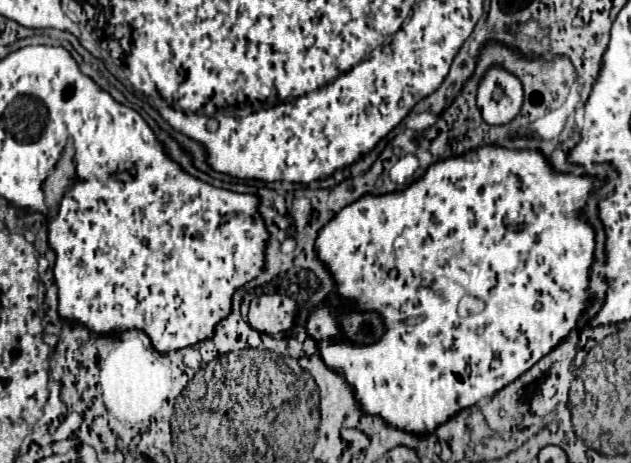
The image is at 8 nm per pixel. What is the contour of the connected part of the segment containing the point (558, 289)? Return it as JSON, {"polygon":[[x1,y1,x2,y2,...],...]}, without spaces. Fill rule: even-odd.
{"polygon":[[486,144,476,150,470,150,462,156,448,156,424,172,416,182,406,186,404,190,380,194,380,196,362,196,360,200,344,206,324,228,320,228,314,248,316,256,320,256,320,262,324,268,328,268,330,276,334,278,334,292,348,300,358,310,372,310,378,314,380,320,384,320,384,336,376,344,356,344,344,336,344,330,340,328,340,322,336,320,340,304,332,304,330,298,322,300,318,306,314,306,306,320,306,332,308,338,312,338,318,346,320,358,328,368,344,376,344,380,350,384,356,402,360,404,362,412,368,416,380,416,388,426,416,434,416,436,428,436,434,434,440,424,446,424,456,412,470,408,478,404,482,398,496,396,504,386,512,384,516,378,520,378,526,370,530,370,540,358,550,354,560,342,564,342,572,328,578,324,580,316,588,310,590,298,586,296,588,282,590,282,590,268,594,264,594,244,596,234,592,224,582,216,582,210,586,206,586,200,596,188,602,188,606,180,602,176,590,176,590,174,564,174,558,172,550,162,548,156,540,150,508,150,496,144],[464,294,472,294,476,298,482,298,486,302,486,308,480,314,460,318,456,314,456,306]]}

